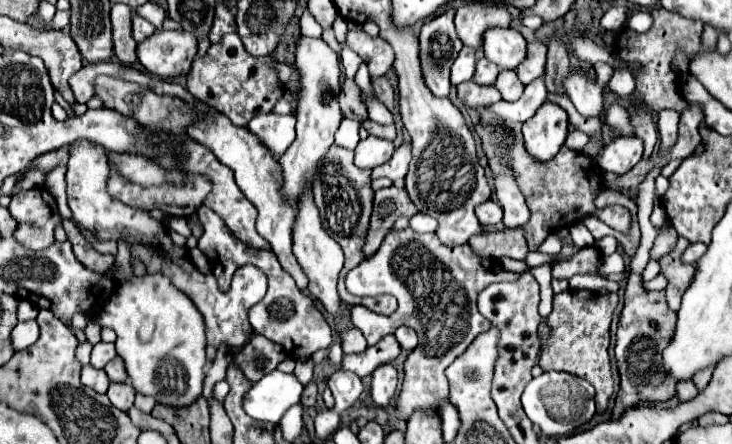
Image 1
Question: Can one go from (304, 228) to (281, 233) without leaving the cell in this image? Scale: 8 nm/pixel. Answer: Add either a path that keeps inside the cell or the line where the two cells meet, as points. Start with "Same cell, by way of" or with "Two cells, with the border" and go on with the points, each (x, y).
Two cells, with the border (296, 212), (295, 224), (292, 228), (293, 253), (298, 264), (308, 277), (306, 292)

